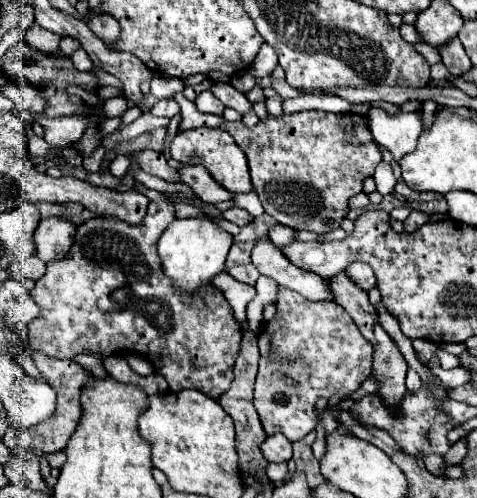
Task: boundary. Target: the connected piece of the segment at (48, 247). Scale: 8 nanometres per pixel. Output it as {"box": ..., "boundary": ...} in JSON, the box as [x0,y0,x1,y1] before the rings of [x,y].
{"box":[34,217,76,263],"boundary":[[[66,217],[42,219],[34,233],[36,257],[40,257],[44,263],[64,257],[64,253],[68,253],[72,245],[74,235],[76,235],[76,225]]]}

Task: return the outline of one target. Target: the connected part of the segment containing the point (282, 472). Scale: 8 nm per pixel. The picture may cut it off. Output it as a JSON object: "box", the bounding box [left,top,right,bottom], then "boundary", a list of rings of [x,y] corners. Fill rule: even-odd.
{"box":[266,463,288,482],"boundary":[[[269,463],[266,467],[266,472],[271,481],[283,482],[288,473],[287,463]]]}

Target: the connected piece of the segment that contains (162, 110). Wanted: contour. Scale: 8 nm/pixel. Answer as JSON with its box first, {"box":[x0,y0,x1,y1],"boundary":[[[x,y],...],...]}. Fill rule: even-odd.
{"box":[152,99,180,117],"boundary":[[[162,99],[152,107],[154,117],[174,117],[176,113],[180,113],[180,105],[174,99]]]}

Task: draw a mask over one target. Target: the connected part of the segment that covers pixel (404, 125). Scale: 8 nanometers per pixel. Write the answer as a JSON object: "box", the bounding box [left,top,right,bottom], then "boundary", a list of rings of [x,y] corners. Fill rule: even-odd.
{"box":[368,107,422,161],"boundary":[[[374,107],[368,117],[370,133],[382,147],[386,147],[394,155],[396,161],[416,149],[416,139],[422,133],[422,123],[416,113],[392,115],[380,107]]]}

